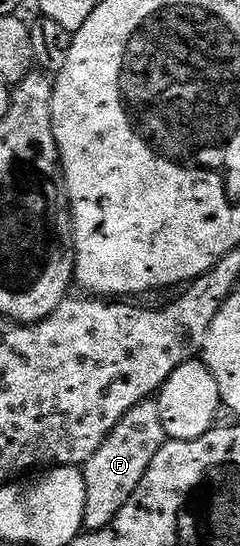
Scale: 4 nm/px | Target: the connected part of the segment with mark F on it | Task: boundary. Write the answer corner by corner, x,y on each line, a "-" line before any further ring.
155,400
140,402
106,436
106,440
94,456
85,462
82,469
86,484
86,508
84,509
83,529
101,530
106,528
122,512
126,500
142,484
142,476
146,476
146,468
150,468
150,460
158,456
166,439
162,428
162,416
158,416
158,404

